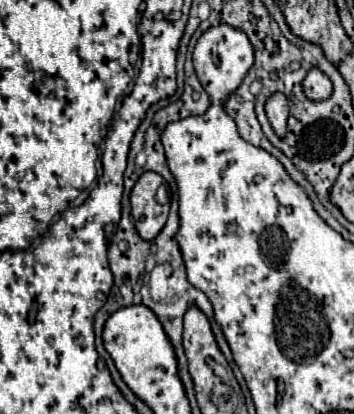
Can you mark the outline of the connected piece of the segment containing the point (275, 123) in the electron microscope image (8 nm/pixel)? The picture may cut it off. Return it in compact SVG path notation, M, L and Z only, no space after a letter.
M276 92L265 101L265 113L273 127L273 131L285 131L287 129L287 117L289 117L289 105L287 97L283 93Z

